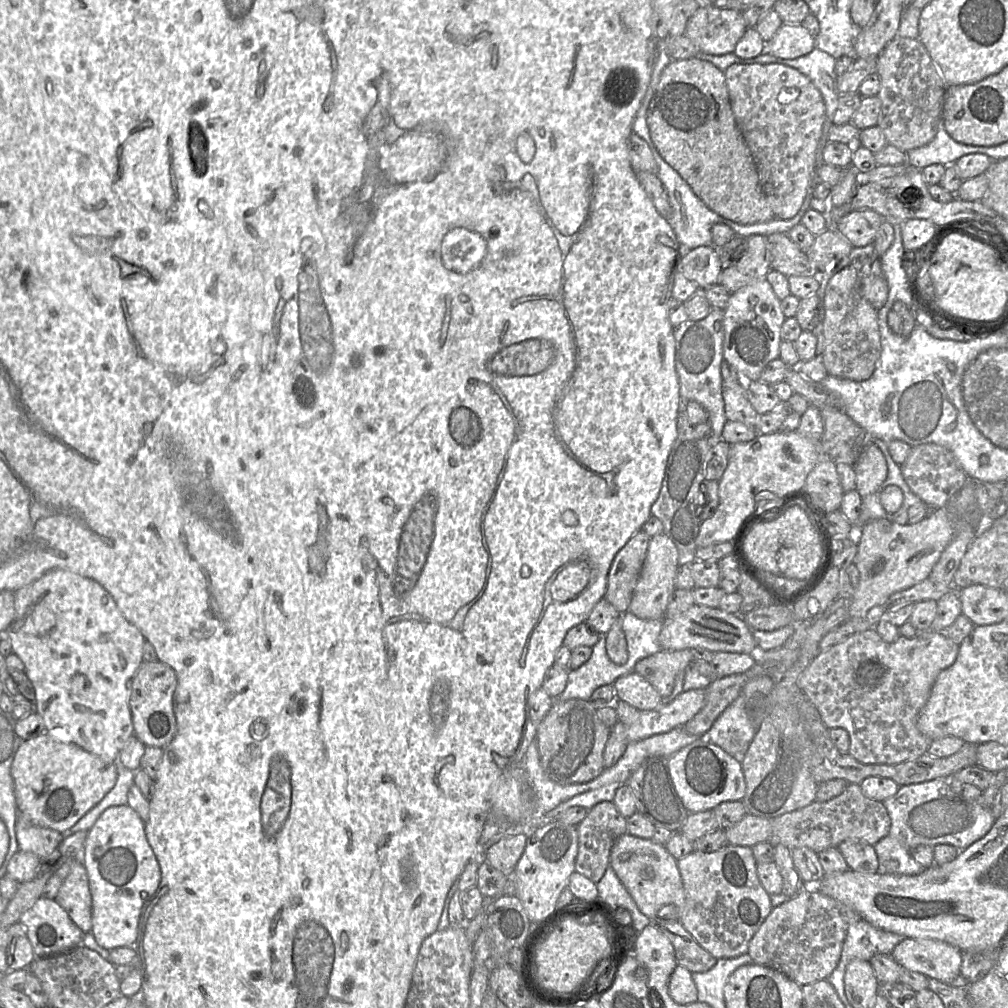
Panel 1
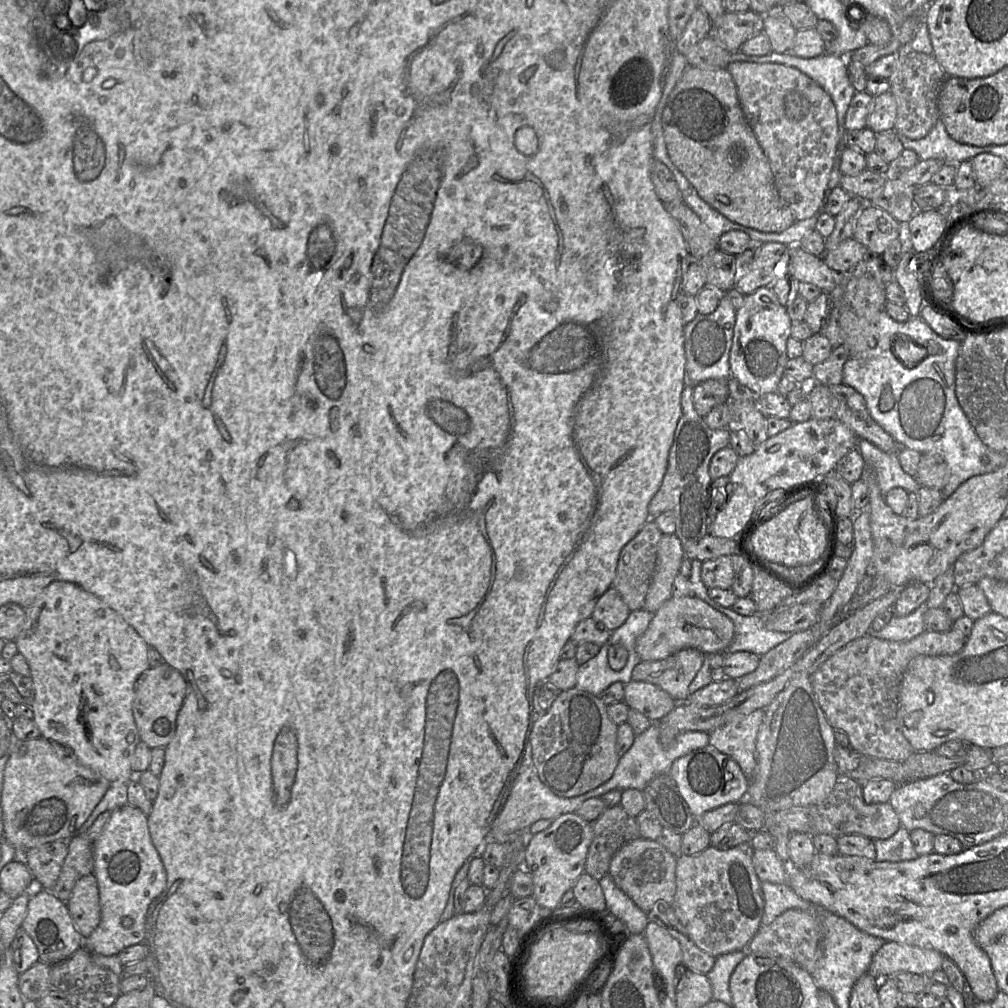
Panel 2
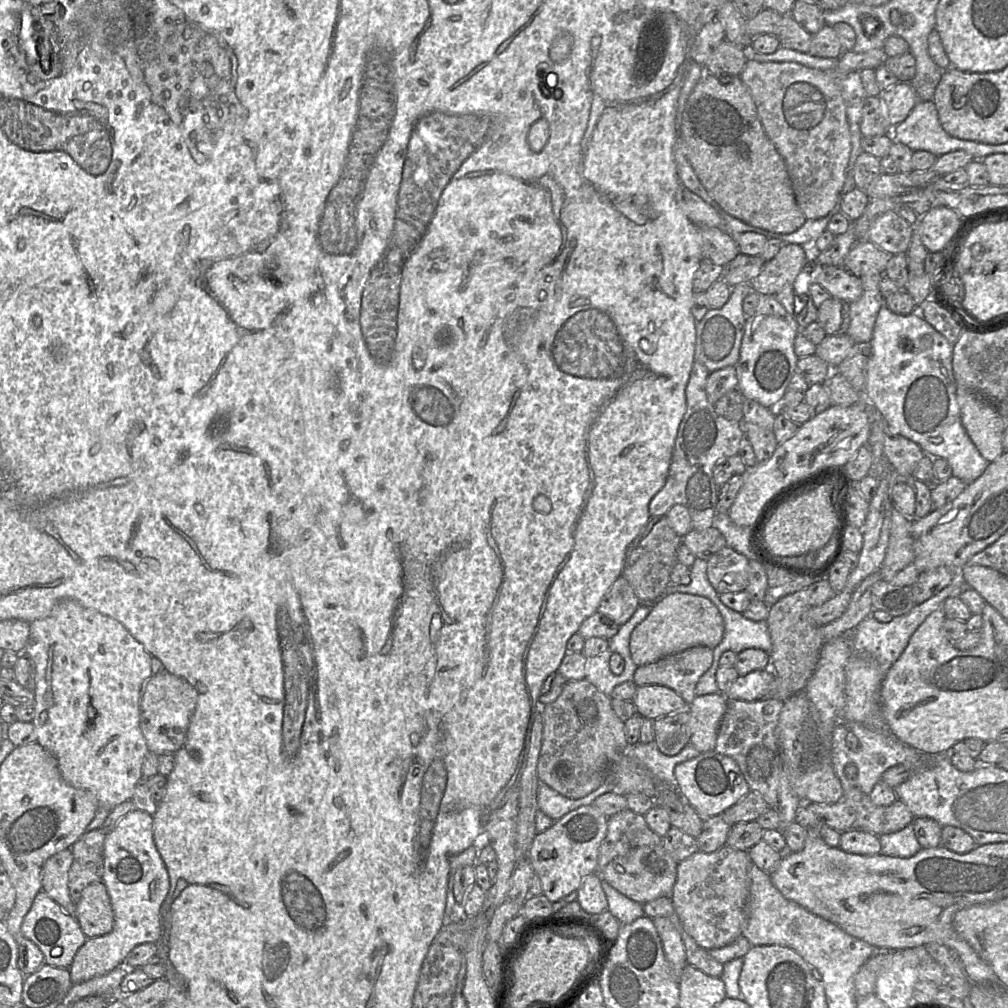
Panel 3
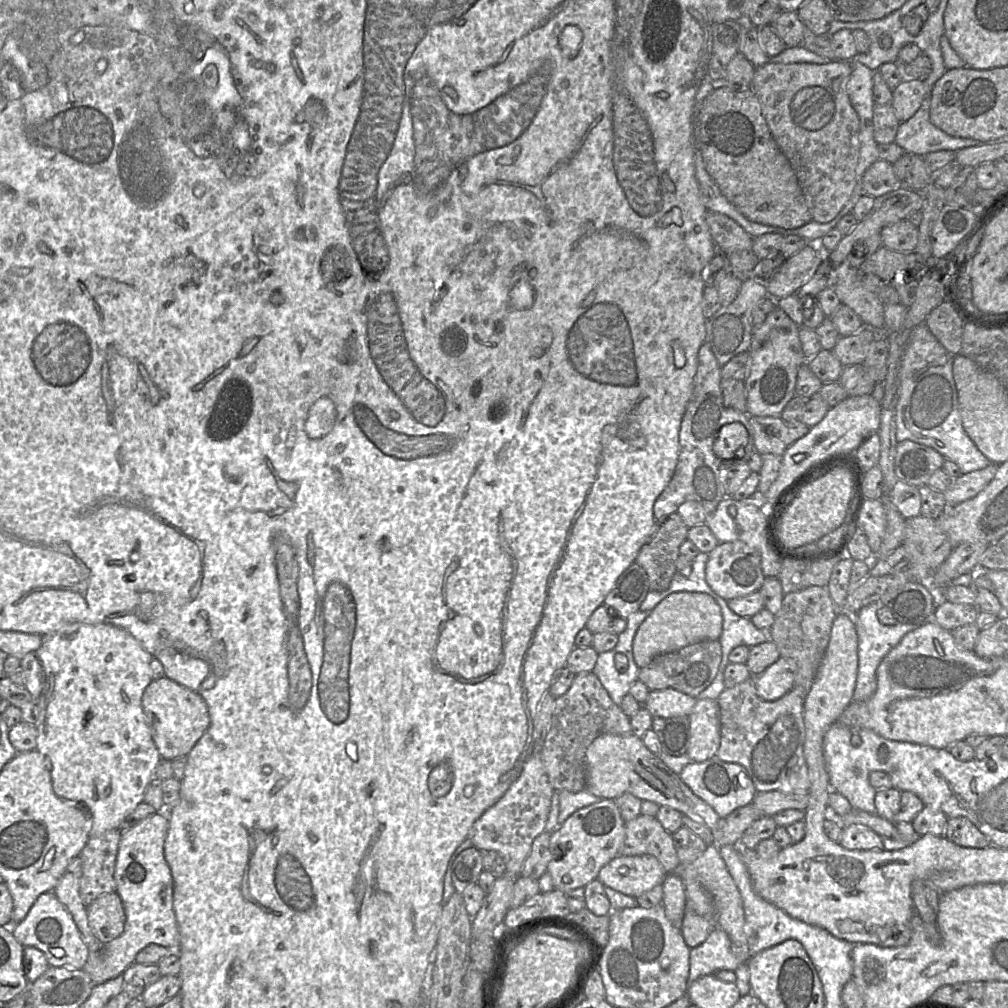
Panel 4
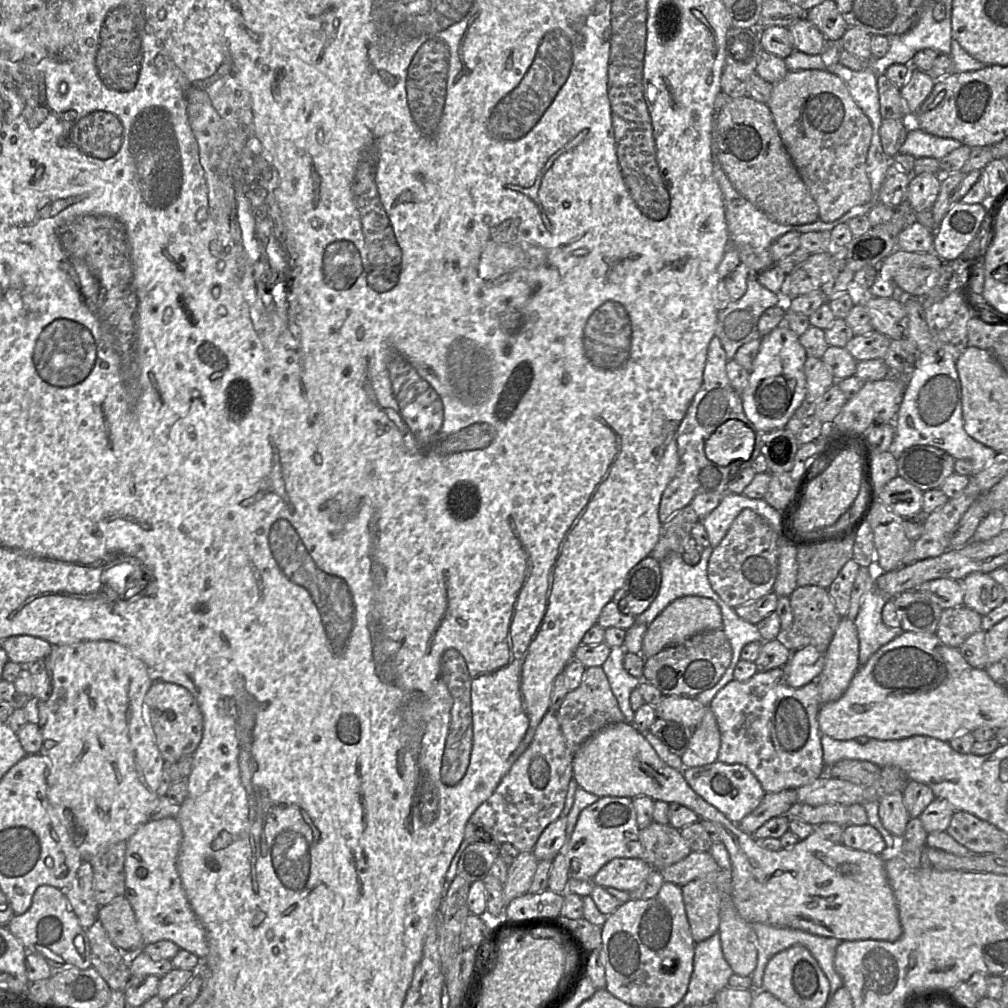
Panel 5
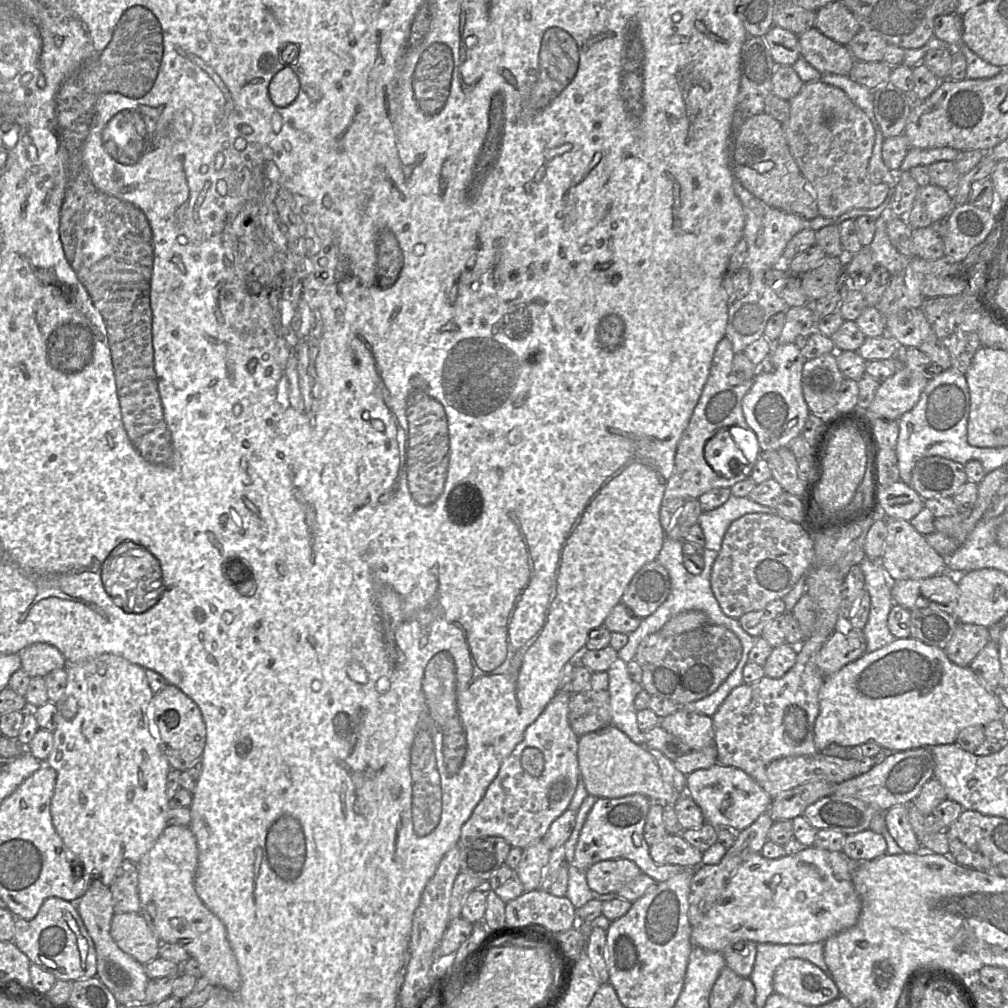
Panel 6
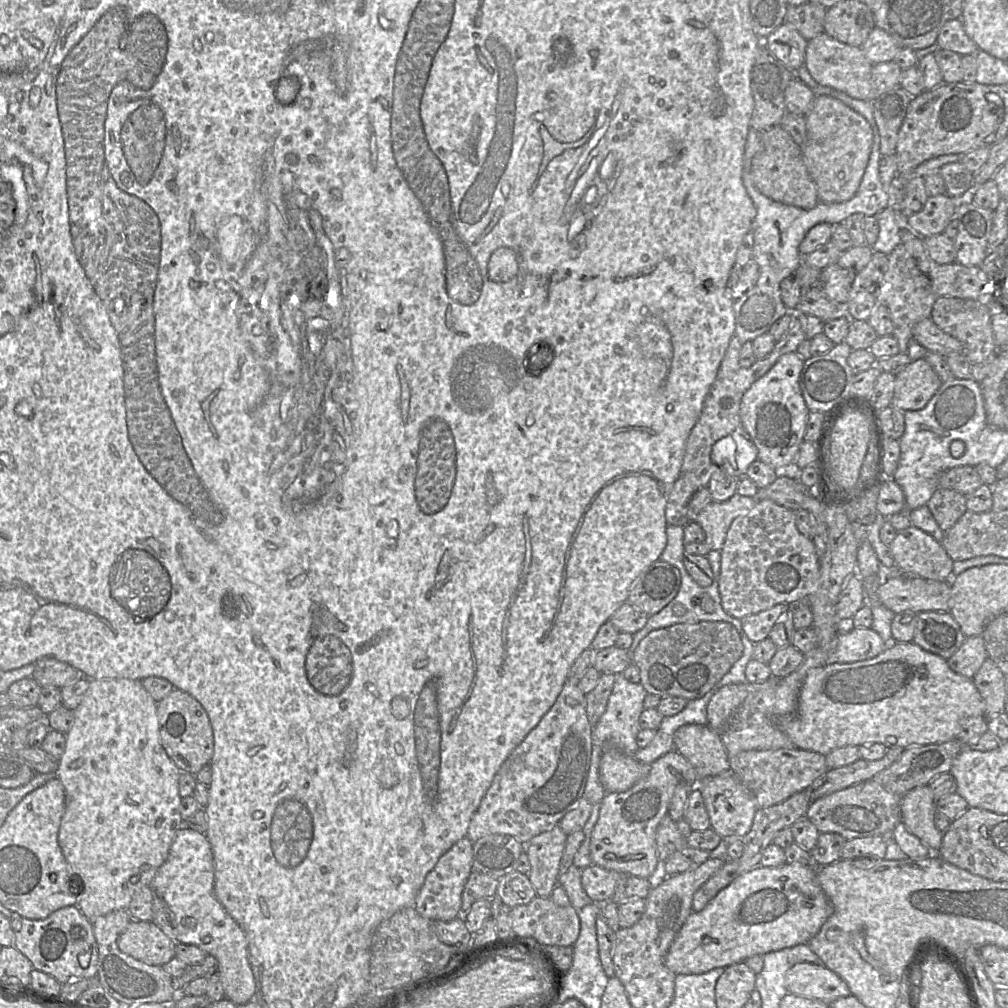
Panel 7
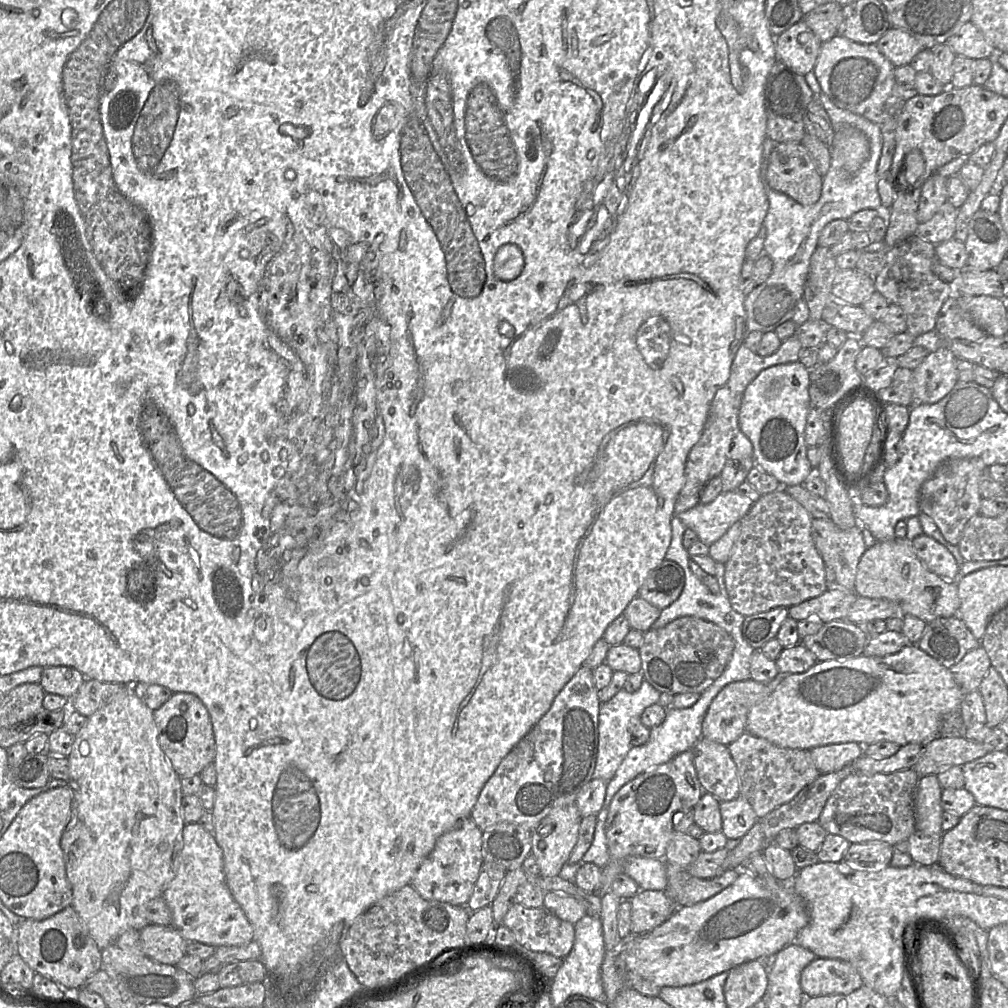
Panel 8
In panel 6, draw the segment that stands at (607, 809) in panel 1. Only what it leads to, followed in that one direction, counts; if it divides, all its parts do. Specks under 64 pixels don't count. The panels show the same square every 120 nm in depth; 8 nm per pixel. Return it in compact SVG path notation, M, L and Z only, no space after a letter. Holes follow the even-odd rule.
M667 834L660 842L650 846L650 856L659 865L695 867L702 865L702 852L686 842L681 835Z

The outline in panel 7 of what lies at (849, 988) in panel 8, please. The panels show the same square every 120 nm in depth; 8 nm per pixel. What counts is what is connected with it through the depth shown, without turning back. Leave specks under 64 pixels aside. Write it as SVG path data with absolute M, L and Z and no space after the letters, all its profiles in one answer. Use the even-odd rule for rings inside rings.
M812 963L793 965L785 974L788 994L815 999L835 1000L851 995L848 985L825 966Z

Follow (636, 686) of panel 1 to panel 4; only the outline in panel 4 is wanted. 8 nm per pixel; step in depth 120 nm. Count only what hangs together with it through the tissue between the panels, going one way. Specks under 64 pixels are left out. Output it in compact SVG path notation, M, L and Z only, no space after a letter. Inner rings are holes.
M674 689L652 690L642 704L652 717L671 718L689 716L696 698Z

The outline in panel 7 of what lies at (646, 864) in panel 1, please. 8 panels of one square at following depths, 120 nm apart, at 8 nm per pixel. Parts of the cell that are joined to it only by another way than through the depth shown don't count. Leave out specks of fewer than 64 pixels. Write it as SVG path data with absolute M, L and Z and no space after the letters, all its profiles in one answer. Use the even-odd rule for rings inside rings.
M590 865L581 871L581 884L592 902L603 904L610 901L623 875L597 865Z

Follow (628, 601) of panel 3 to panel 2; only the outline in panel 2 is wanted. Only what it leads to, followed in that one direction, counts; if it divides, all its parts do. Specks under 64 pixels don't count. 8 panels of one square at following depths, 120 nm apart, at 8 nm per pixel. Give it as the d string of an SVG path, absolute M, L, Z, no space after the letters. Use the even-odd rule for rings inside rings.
M610 586L598 599L591 617L613 631L628 618L630 610L619 592Z

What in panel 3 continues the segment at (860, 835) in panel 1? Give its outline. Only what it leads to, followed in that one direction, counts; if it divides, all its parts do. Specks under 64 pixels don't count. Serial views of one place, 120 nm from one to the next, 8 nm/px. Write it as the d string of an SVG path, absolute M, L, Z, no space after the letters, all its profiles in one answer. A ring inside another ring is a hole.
M858 788L843 792L842 801L855 814L855 829L876 836L897 832L915 819L901 800L897 799L888 806L877 806Z

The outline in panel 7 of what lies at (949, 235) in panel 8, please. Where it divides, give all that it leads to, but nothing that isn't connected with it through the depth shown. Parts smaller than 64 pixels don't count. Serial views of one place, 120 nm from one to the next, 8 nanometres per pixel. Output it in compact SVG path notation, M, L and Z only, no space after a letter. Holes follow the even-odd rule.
M945 195L929 196L923 208L906 220L906 226L922 238L941 234L955 216L958 201Z

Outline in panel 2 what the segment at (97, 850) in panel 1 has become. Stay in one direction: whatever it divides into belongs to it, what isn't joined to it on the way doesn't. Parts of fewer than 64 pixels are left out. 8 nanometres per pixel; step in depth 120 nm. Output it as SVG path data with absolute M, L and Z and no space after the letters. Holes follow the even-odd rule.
M131 805L111 812L105 828L93 841L93 852L101 919L92 934L84 938L83 947L91 954L118 955L125 948L144 941L148 909L165 889L167 874L149 832L148 815Z

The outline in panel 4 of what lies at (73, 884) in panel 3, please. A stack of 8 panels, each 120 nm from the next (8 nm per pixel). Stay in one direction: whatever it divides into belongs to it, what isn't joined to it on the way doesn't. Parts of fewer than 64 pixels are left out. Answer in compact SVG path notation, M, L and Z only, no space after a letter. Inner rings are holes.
M109 830L99 836L90 836L83 848L80 855L82 859L80 896L85 905L88 906L102 894L116 892L115 867L120 840L120 830Z

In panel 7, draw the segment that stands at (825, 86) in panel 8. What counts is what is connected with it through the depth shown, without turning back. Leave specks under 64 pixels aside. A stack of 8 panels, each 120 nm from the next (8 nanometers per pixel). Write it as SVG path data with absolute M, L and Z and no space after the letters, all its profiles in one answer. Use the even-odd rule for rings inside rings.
M821 33L807 40L805 66L812 78L821 86L828 86L848 96L872 102L878 95L871 80L872 64L859 46L851 46Z

